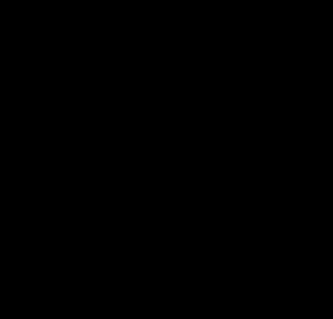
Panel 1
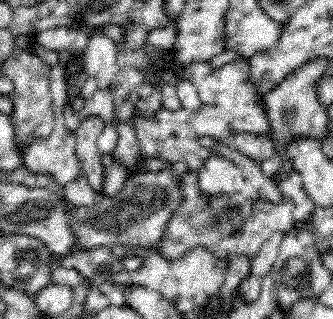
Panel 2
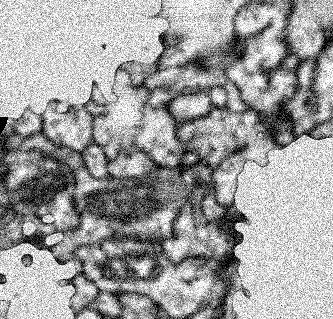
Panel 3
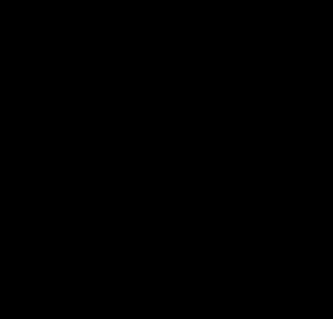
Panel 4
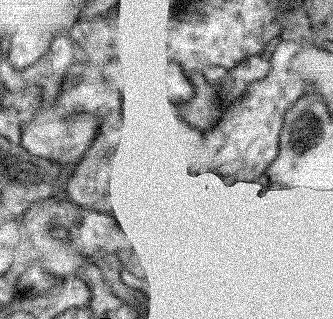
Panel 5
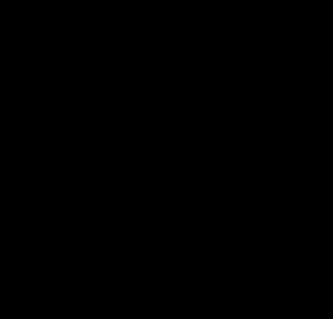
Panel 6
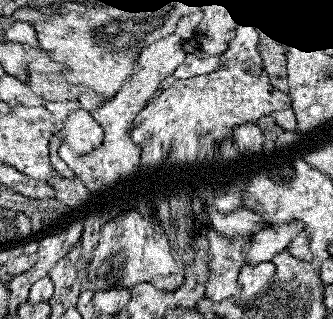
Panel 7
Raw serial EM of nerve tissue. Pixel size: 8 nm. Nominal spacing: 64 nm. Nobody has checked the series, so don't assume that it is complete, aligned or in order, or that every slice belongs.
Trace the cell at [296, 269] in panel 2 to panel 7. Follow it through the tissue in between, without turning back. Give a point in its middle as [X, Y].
[255, 279]

